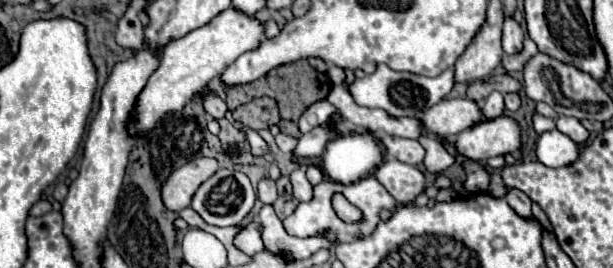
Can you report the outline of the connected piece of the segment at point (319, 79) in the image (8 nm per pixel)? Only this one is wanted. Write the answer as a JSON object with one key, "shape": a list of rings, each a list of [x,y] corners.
{"shape":[[[299,60],[299,62],[293,62],[293,64],[285,64],[283,66],[283,72],[269,72],[267,76],[251,82],[251,84],[235,86],[235,88],[225,88],[229,110],[235,110],[237,106],[247,104],[247,102],[251,102],[257,96],[269,96],[269,98],[275,98],[277,100],[279,110],[281,110],[281,118],[283,120],[291,120],[291,122],[297,122],[299,116],[311,104],[315,104],[319,100],[325,100],[329,92],[331,92],[331,80],[329,80],[329,76],[325,72],[317,72],[315,68],[311,68],[311,64],[307,60]]]}

